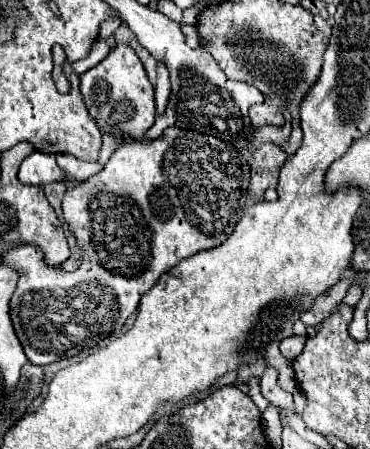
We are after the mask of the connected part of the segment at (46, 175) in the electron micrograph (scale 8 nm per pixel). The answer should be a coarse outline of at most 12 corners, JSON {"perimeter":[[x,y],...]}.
{"perimeter":[[30,154],[20,164],[20,182],[44,186],[66,182],[52,154]]}

